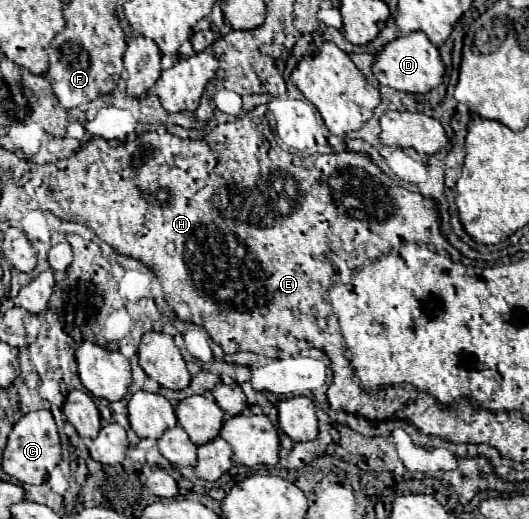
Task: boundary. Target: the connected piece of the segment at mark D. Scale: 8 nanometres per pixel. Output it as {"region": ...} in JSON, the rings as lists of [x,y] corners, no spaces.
{"region":[[[411,32],[407,36],[399,36],[383,46],[383,50],[375,56],[371,66],[373,76],[379,80],[381,86],[389,86],[393,90],[403,92],[429,92],[441,84],[445,66],[441,62],[439,50],[429,42],[423,32]]]}

